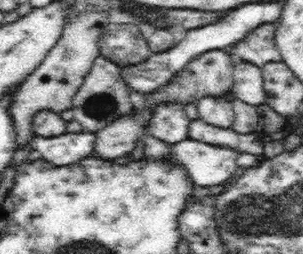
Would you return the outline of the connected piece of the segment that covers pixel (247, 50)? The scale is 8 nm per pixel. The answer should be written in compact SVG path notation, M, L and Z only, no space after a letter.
M265 23L249 32L242 41L227 49L227 54L237 61L257 65L260 69L268 62L282 60L281 53L275 44L275 23Z

